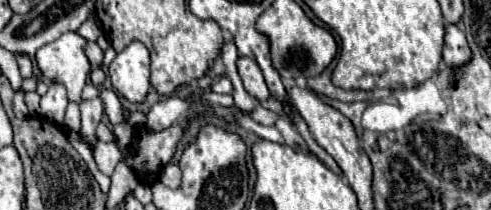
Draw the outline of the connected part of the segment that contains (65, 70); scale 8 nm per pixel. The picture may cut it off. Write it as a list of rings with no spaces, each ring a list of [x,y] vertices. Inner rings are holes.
[[[71,32],[45,44],[35,54],[41,76],[55,84],[63,84],[71,102],[81,102],[81,90],[91,72],[85,46],[87,40]]]

